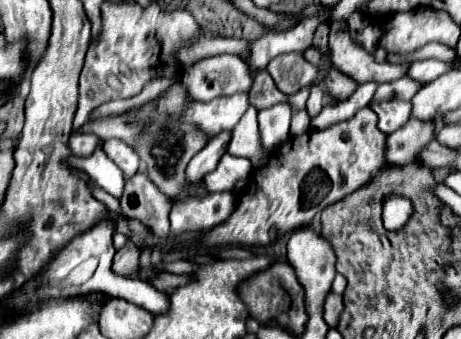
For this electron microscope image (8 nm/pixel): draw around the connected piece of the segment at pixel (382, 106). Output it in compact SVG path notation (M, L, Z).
M390 97L388 101L372 101L370 109L378 115L378 125L376 127L384 135L390 135L410 119L412 103L410 101L402 101L398 97Z

